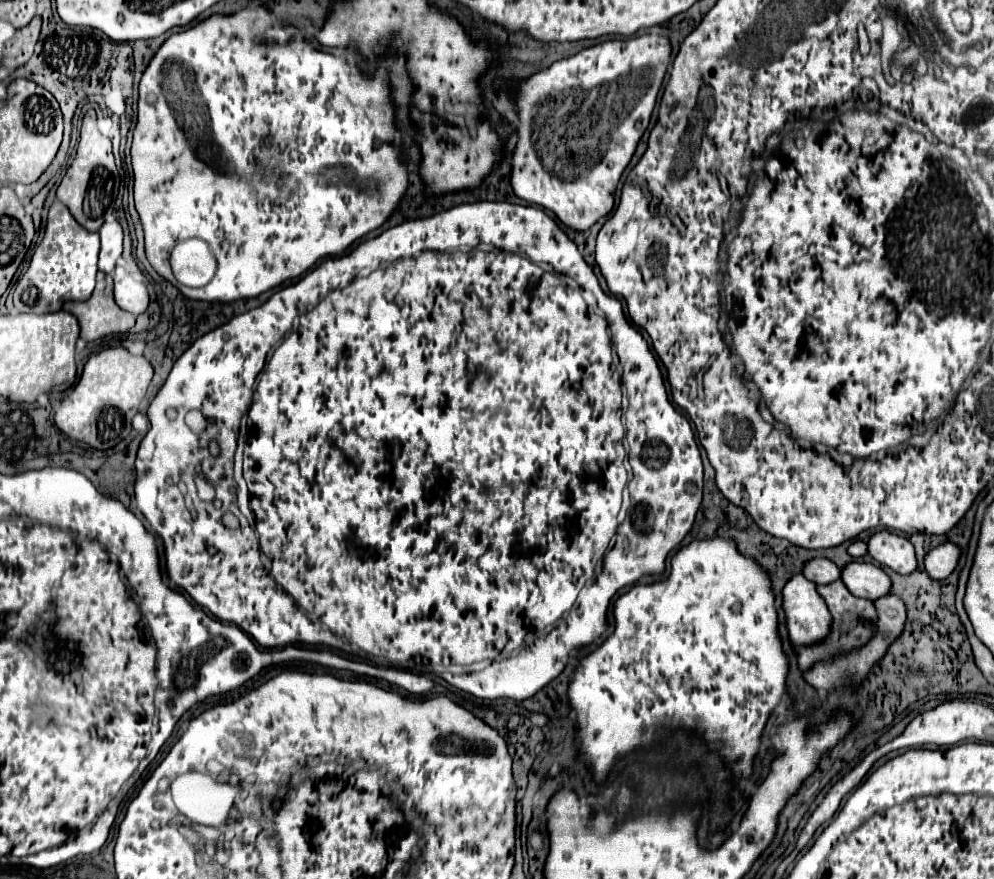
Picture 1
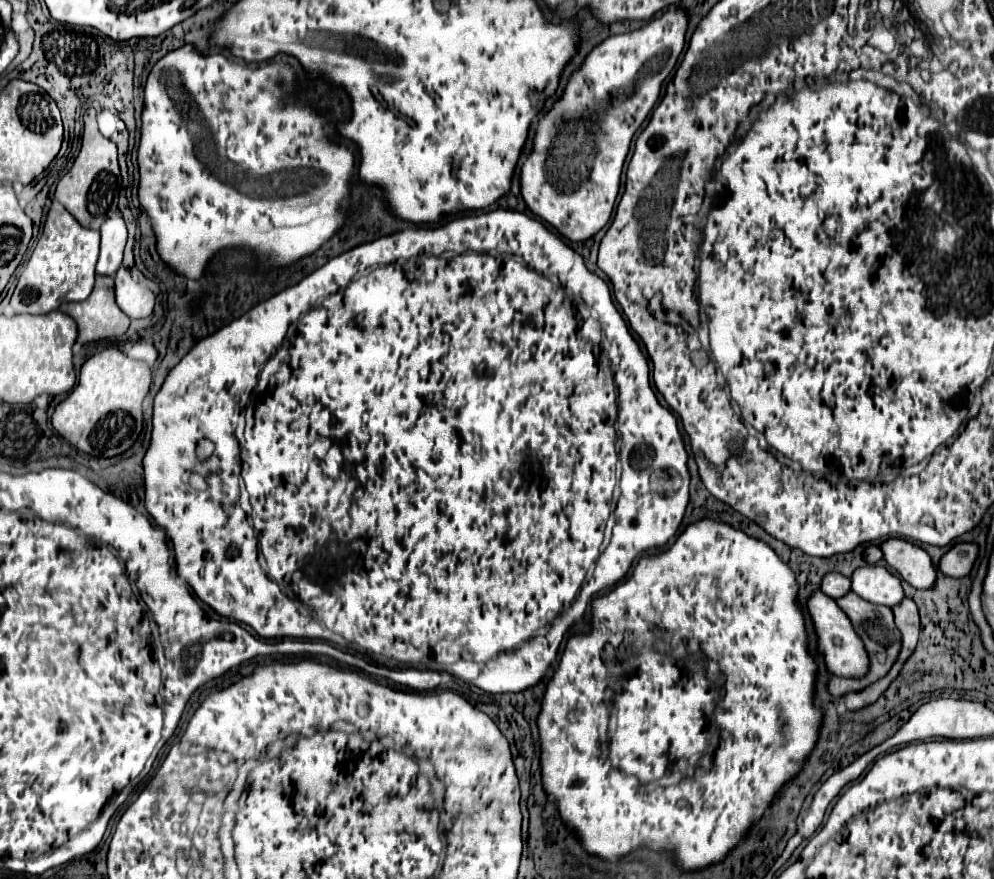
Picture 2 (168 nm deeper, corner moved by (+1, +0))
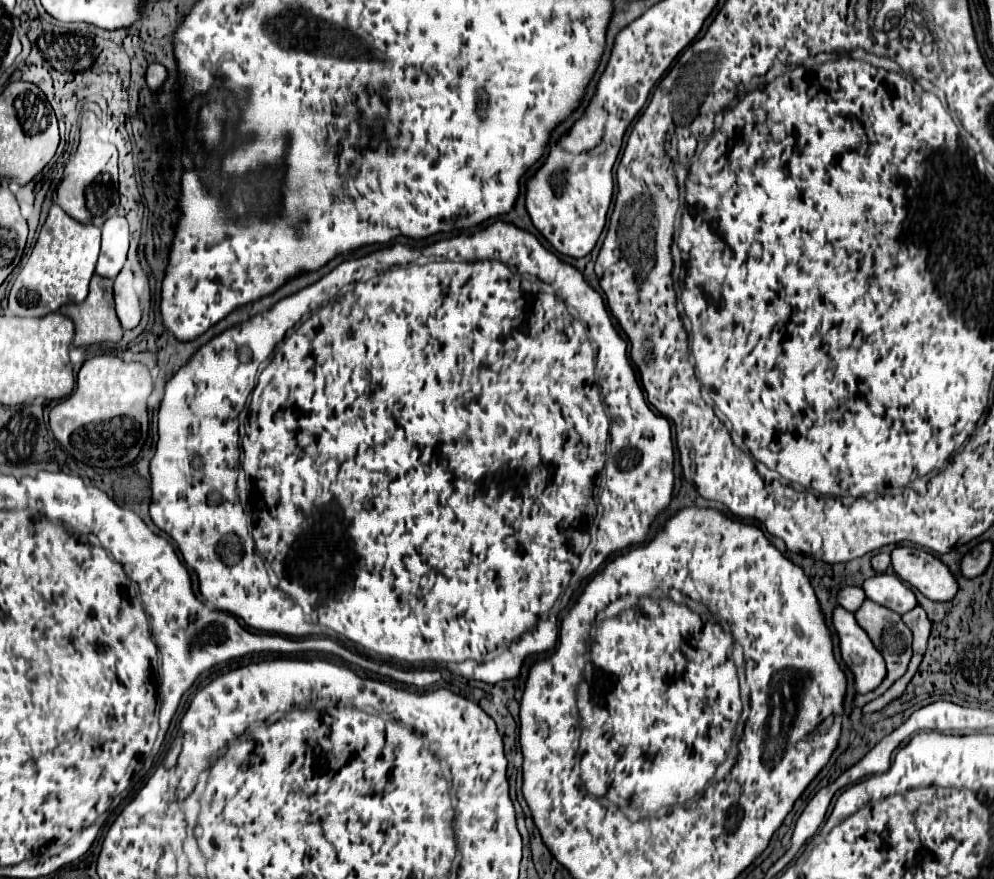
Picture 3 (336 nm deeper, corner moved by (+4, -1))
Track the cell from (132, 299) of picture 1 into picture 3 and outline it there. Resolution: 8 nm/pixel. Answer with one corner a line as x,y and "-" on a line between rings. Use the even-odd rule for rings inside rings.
127,266
115,278
115,310
123,330
131,330
141,320
139,296
133,288
133,270

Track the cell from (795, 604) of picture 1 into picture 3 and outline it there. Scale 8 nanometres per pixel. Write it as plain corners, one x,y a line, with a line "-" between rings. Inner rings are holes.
835,608
833,626
841,640
841,656
855,676
857,692
867,694
875,690
887,674
883,656
873,646
867,632
857,624
855,616
845,608

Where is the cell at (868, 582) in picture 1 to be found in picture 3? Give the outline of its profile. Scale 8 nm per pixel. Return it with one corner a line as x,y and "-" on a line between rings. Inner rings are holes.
879,574
865,580
863,590
869,600
887,606
897,614
905,614
917,606
917,598
913,590
903,584
895,574

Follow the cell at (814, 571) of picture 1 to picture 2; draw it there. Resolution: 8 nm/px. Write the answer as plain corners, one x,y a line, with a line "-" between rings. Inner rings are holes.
826,573
820,589
822,589
822,593
826,593
832,599
840,599
844,593
850,591
850,579
840,573

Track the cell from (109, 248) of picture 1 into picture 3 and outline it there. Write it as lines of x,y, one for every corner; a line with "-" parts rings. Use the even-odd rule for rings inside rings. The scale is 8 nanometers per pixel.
113,216
103,224
101,230
103,230
103,240
95,274
103,278
115,278
127,260
129,226
123,216

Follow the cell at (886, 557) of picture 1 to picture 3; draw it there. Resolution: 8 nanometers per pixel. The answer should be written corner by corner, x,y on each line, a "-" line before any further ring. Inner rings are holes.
899,546
891,552
891,558
897,576
917,588
929,600
949,602
955,598
959,590
955,576
931,552
921,548

